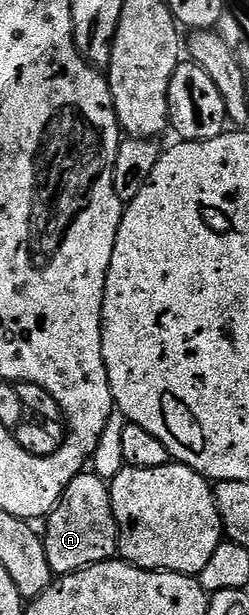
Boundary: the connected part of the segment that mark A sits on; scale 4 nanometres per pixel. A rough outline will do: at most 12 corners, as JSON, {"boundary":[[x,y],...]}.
{"boundary":[[83,470],[45,521],[51,573],[115,559],[110,486]]}

